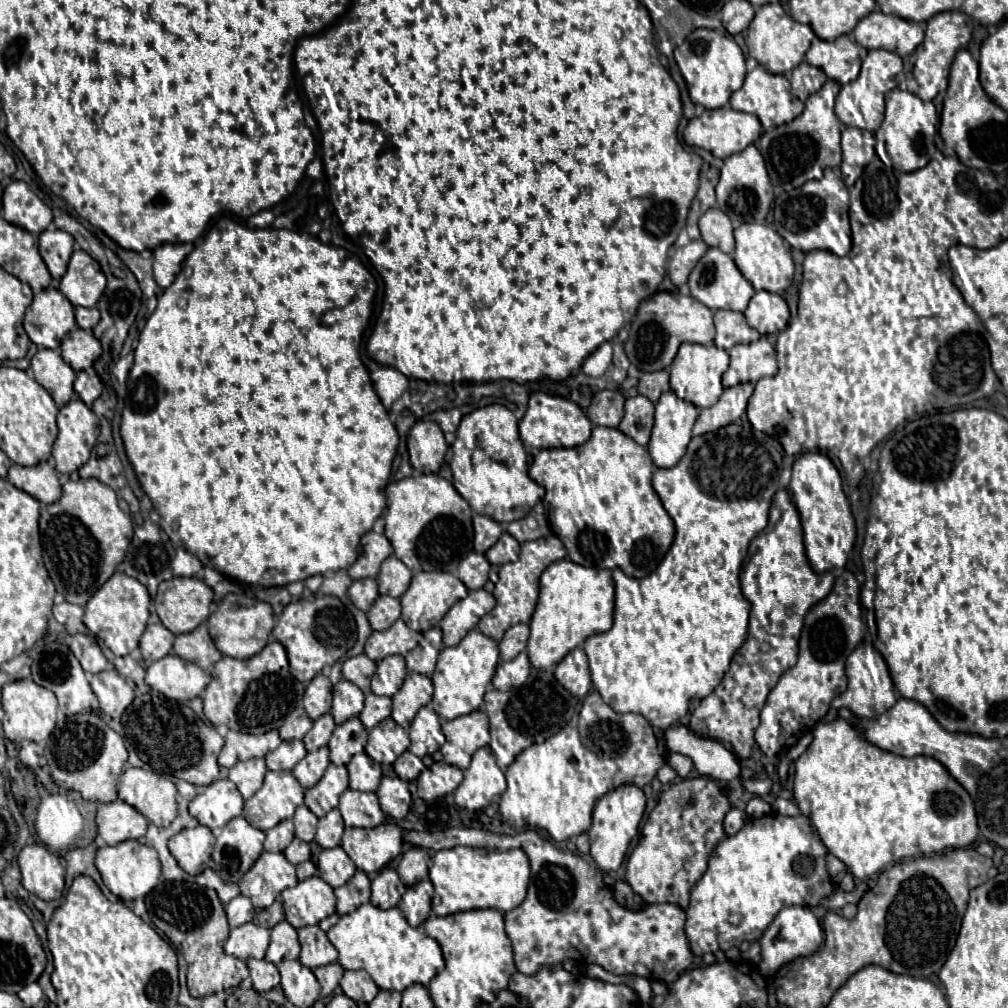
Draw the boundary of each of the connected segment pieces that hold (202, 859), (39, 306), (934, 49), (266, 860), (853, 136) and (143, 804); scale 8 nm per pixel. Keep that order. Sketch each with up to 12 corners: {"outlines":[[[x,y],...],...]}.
{"outlines":[[[207,826],[181,830],[169,852],[187,874],[201,874],[215,844]],[[45,288],[23,328],[37,346],[57,350],[77,328],[75,308]],[[935,14],[917,46],[907,90],[933,100],[971,40],[971,18]],[[263,852],[239,880],[255,908],[297,884],[281,852]],[[841,132],[841,174],[848,188],[876,157],[874,135]],[[127,768],[119,798],[155,826],[177,818],[175,784]]]}

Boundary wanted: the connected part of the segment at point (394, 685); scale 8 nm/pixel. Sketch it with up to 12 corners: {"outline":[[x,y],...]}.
{"outline":[[401,656],[377,662],[371,690],[393,696],[407,676]]}

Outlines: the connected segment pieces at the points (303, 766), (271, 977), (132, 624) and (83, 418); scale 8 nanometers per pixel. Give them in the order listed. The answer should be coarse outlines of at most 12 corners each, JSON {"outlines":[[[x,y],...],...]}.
{"outlines":[[[329,750],[307,752],[291,772],[303,788],[321,780]],[[249,958],[253,988],[267,992],[279,984],[271,962]],[[115,572],[87,602],[83,624],[115,656],[139,644],[149,592]],[[81,400],[57,416],[51,456],[63,474],[83,466],[99,418]]]}

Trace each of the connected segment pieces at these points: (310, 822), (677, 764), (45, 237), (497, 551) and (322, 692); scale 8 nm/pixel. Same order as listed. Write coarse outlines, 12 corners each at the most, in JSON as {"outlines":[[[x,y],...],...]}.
{"outlines":[[[307,806],[297,808],[295,836],[311,842],[317,816]],[[679,752],[669,756],[669,764],[681,778],[693,769],[691,758]],[[57,228],[39,234],[39,252],[51,276],[65,274],[73,236]],[[507,532],[485,552],[491,564],[515,562],[519,542]],[[325,674],[311,680],[303,706],[311,720],[331,710],[331,682]]]}

